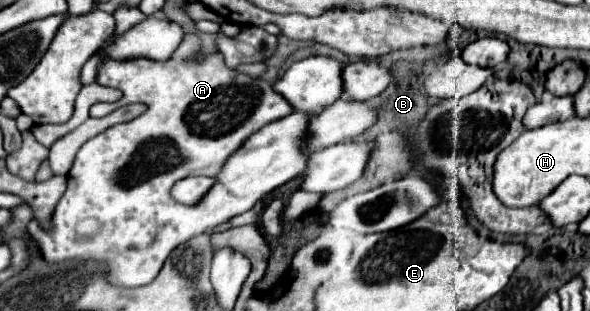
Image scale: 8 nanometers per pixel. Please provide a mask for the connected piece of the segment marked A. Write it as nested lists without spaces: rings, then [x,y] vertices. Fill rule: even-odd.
[[[187,34],[179,44],[179,50],[167,62],[151,62],[139,58],[127,62],[105,60],[101,64],[97,83],[119,88],[123,92],[123,98],[113,103],[93,104],[90,108],[91,117],[103,117],[113,112],[115,108],[133,102],[143,102],[149,108],[139,118],[125,124],[115,124],[81,146],[67,174],[67,190],[61,196],[53,214],[55,232],[43,232],[39,224],[35,224],[35,220],[29,222],[27,230],[31,238],[39,244],[45,262],[57,264],[67,260],[75,262],[95,260],[101,264],[103,278],[109,284],[123,288],[149,284],[159,274],[167,256],[179,244],[187,242],[189,238],[195,238],[197,234],[211,232],[211,228],[251,210],[255,202],[261,200],[265,194],[269,194],[271,190],[275,190],[277,186],[285,184],[287,180],[295,178],[305,170],[307,154],[303,152],[303,144],[307,138],[309,116],[293,112],[289,102],[283,96],[275,94],[269,82],[265,80],[261,82],[259,78],[251,78],[227,68],[223,64],[221,54],[207,54],[201,64],[193,62],[191,58],[193,54],[199,54],[199,44],[201,40],[195,34]],[[291,130],[299,132],[297,142],[291,140]],[[185,176],[213,176],[213,186],[209,188],[209,194],[205,194],[197,205],[179,204],[169,196],[169,188],[173,186],[173,182]]]

